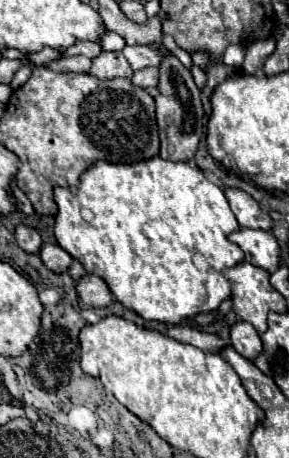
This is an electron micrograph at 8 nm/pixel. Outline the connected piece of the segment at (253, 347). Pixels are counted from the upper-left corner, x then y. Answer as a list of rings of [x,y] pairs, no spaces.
[[[238,321],[232,329],[230,329],[230,339],[232,339],[232,347],[246,357],[248,361],[254,361],[256,355],[262,351],[262,339],[256,333],[256,329],[246,323],[246,321]]]

